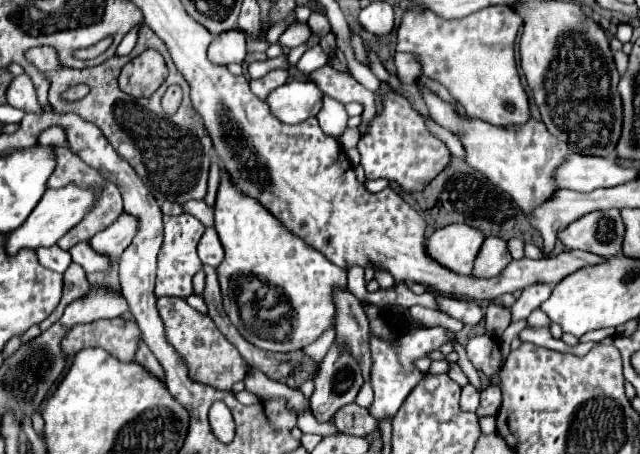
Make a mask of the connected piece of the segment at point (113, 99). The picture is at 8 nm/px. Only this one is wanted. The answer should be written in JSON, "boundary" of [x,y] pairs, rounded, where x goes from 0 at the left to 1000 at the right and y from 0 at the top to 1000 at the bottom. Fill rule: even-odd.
{"boundary":[[[223,53],[217,62],[214,101],[208,106],[208,115],[202,123],[192,123],[192,128],[177,123],[173,132],[164,132],[161,141],[145,145],[145,150],[130,150],[130,154],[92,150],[89,119],[77,101],[48,106],[42,115],[42,132],[48,141],[55,141],[61,154],[67,154],[80,176],[77,216],[73,216],[77,238],[86,242],[89,251],[105,251],[105,247],[120,251],[130,264],[155,278],[155,286],[161,291],[167,313],[180,326],[180,335],[192,352],[198,352],[208,366],[208,374],[223,396],[223,405],[236,419],[242,441],[248,441],[248,445],[264,441],[264,445],[277,445],[277,449],[286,449],[295,441],[320,441],[323,379],[327,379],[327,357],[330,357],[330,339],[333,339],[333,313],[317,278],[317,264],[302,242],[292,176],[273,150],[255,88],[248,88],[248,79],[230,53]],[[230,106],[242,106],[255,119],[255,128],[264,145],[264,167],[261,167],[261,181],[236,216],[211,220],[186,198],[183,172],[186,172],[189,150],[202,137],[202,128],[217,123]],[[117,185],[136,185],[139,207],[123,225],[95,225],[95,216],[92,216],[95,203],[102,203],[105,194],[111,194]],[[267,185],[280,185],[286,194],[286,225],[273,256],[261,256],[252,238],[252,216]]]}

